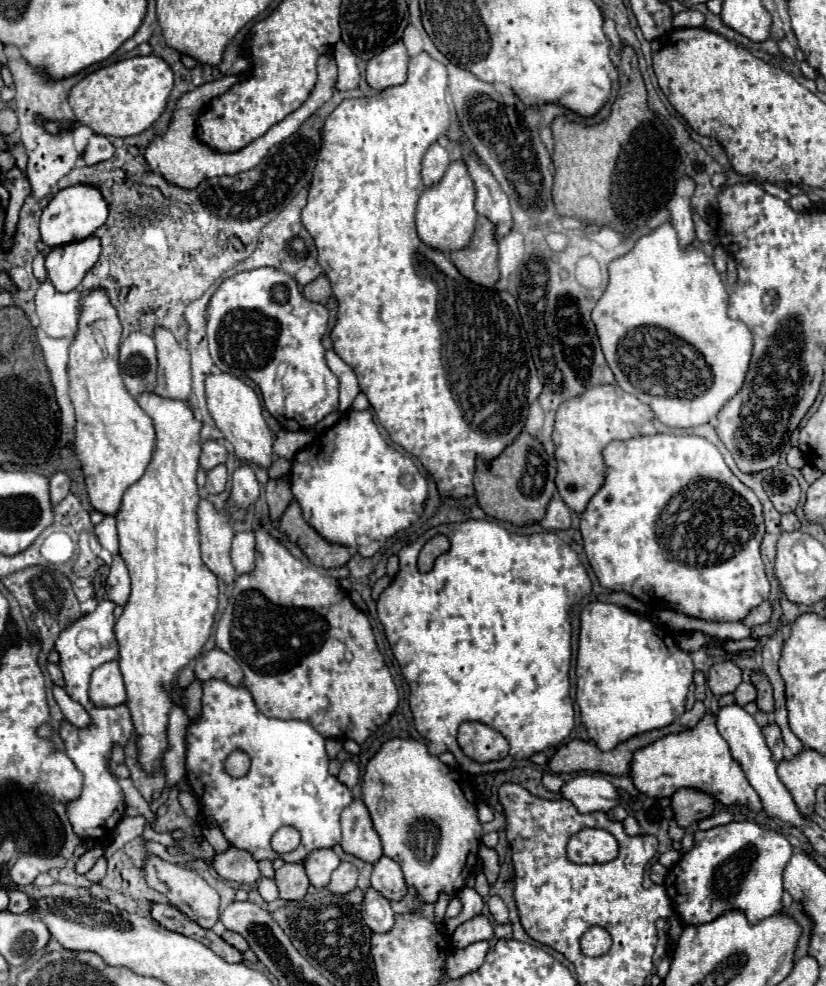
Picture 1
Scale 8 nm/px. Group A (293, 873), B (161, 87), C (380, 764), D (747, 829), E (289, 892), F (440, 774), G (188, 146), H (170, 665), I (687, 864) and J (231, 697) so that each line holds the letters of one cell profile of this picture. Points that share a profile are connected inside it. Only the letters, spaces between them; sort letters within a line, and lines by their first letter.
A E
B
C F
D I
G
H
J

